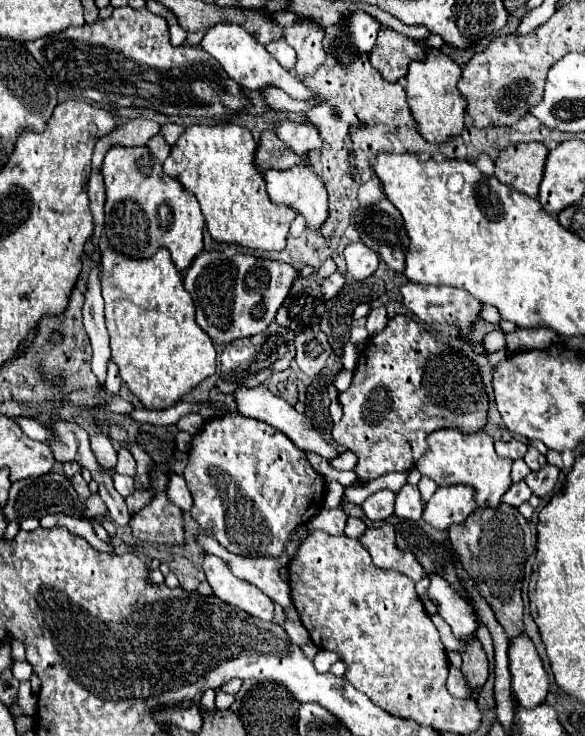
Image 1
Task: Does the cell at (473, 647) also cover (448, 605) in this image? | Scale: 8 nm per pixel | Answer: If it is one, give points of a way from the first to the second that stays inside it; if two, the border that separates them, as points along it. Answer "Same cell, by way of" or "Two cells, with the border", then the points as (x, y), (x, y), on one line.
Two cells, with the border (438, 613), (461, 640), (469, 641), (471, 638), (476, 637)

